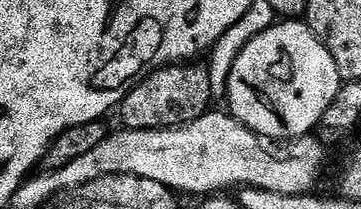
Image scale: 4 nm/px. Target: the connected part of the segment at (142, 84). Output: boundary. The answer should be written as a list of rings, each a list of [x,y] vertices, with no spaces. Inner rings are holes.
[[[187,62],[182,66],[156,68],[150,76],[139,81],[127,93],[121,105],[123,112],[122,127],[127,130],[157,130],[158,128],[179,128],[182,124],[192,124],[201,118],[212,107],[213,99],[210,92],[210,74],[208,69],[199,62]]]

